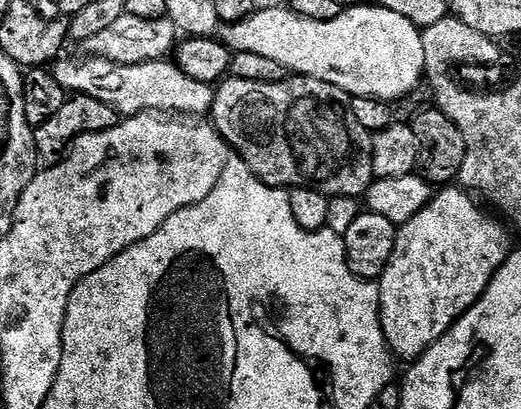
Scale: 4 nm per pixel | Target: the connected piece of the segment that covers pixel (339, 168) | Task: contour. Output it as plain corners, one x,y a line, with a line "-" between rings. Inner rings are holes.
289,75
287,80
282,82
246,82
235,78
228,78
216,88
216,97
212,103
210,123
218,129
221,138
227,143
233,153
238,154
239,159
245,160
255,176
269,184
271,188
282,188
291,190
294,188
317,188
325,196
354,196
363,197
374,181
372,174
372,137
373,133
366,130
366,126
358,123
354,118
352,101
347,92
343,92
338,86
330,86
330,82
322,82
313,76

